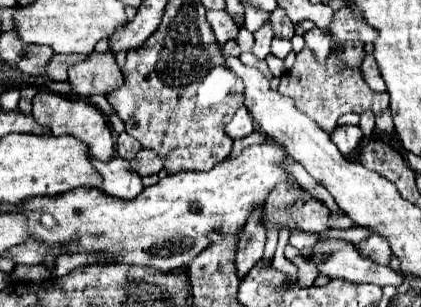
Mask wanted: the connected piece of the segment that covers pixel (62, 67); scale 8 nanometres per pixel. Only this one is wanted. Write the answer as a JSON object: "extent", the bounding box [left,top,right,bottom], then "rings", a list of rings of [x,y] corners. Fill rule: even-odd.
{"extent":[47,55,85,81],"rings":[[[53,55],[53,59],[47,65],[47,75],[53,77],[55,81],[65,81],[69,67],[73,67],[73,63],[79,63],[81,59],[85,59],[83,55]]]}

